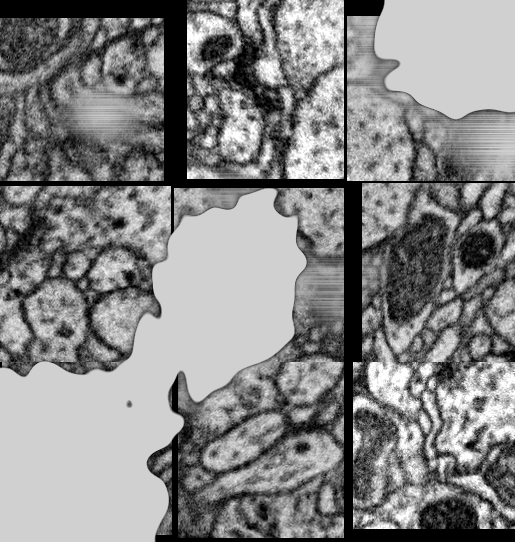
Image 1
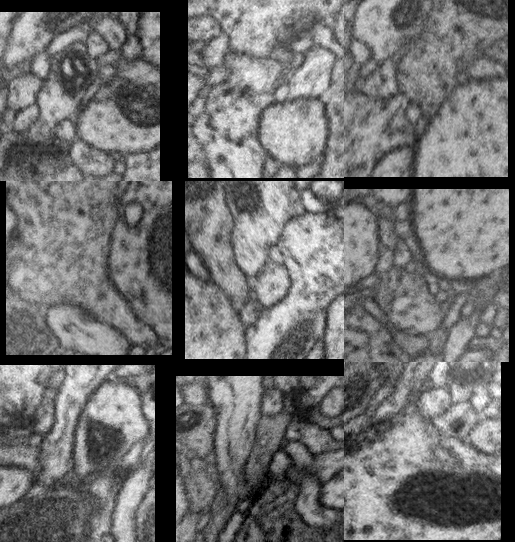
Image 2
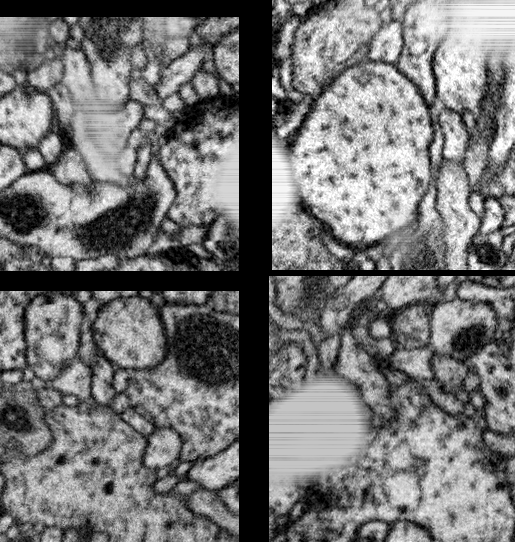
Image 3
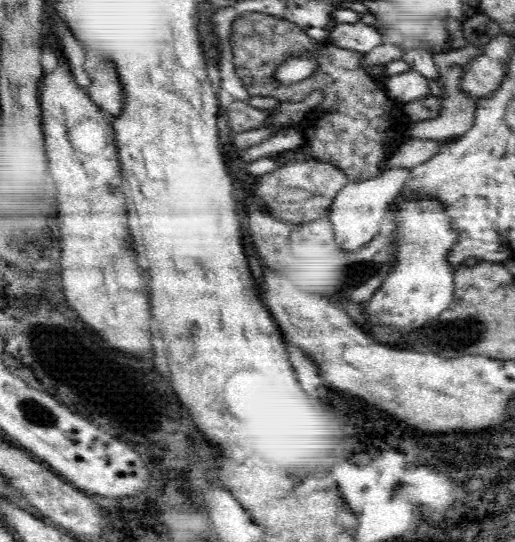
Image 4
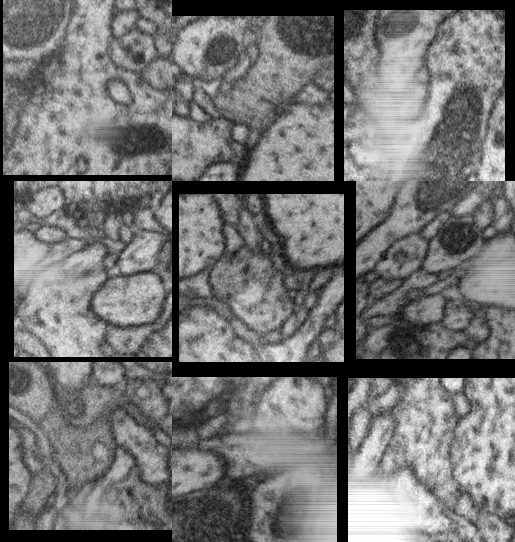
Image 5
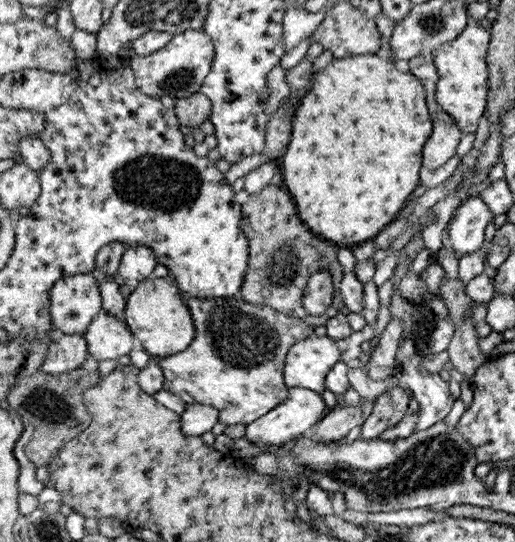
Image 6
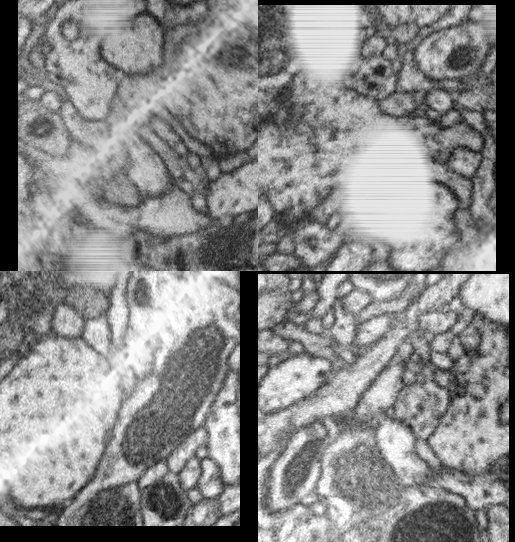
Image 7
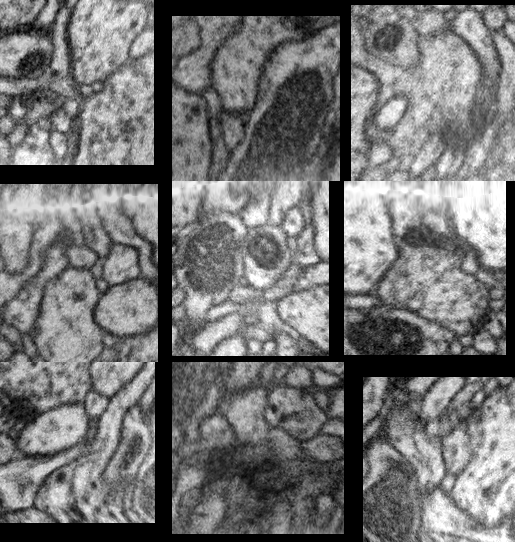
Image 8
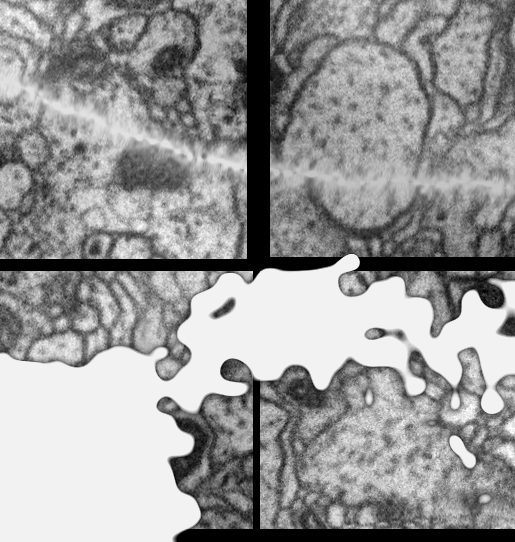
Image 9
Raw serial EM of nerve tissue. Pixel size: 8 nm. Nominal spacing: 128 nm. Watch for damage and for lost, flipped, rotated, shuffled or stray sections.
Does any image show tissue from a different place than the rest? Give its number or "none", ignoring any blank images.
4

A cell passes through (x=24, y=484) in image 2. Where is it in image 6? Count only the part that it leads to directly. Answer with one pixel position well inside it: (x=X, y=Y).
(x=301, y=412)

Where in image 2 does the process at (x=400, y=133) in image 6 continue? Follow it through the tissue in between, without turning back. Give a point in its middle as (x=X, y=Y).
(x=482, y=170)

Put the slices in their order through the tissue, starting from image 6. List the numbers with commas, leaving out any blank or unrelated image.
6, 9, 3, 1, 8, 7, 5, 2

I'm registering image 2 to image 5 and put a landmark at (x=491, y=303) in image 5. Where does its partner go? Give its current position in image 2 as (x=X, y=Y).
(x=124, y=150)

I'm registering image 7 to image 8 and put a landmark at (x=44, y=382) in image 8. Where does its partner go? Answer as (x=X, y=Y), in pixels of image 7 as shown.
(x=240, y=131)

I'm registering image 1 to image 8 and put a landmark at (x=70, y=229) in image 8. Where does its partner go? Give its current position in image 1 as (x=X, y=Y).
(x=45, y=234)

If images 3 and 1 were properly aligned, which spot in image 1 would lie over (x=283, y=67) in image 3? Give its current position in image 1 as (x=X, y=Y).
(x=275, y=58)

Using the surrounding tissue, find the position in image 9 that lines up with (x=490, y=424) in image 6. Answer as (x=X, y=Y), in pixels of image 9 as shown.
(x=236, y=413)

